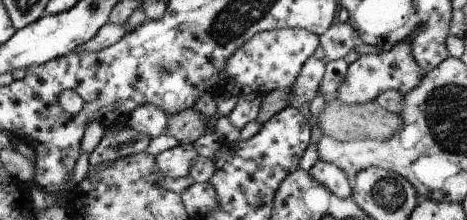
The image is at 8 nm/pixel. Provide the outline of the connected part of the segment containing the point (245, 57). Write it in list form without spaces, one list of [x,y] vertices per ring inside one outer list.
[[[284,28],[257,33],[229,57],[227,67],[221,71],[218,83],[213,89],[205,91],[204,96],[199,97],[199,101],[192,109],[201,113],[205,119],[209,119],[207,123],[210,130],[213,130],[218,119],[222,117],[215,107],[215,101],[219,95],[225,94],[229,87],[238,95],[254,94],[261,97],[267,96],[275,89],[287,89],[295,84],[301,74],[301,67],[307,59],[314,56],[317,47],[320,47],[319,36],[302,28]]]

